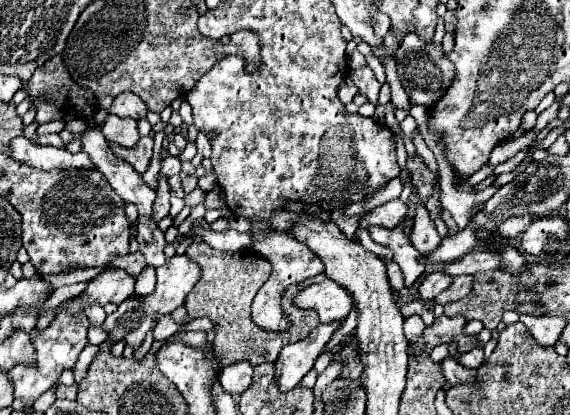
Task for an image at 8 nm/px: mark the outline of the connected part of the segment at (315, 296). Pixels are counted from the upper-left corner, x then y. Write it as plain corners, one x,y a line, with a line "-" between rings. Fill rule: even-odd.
327,277
325,281
303,289
297,295
295,305
305,309
313,307
319,311
321,323
333,323
343,321
349,315
349,311
353,309
353,297
345,287

